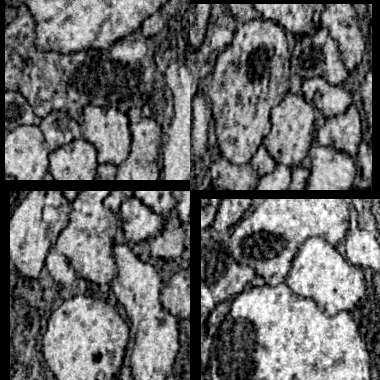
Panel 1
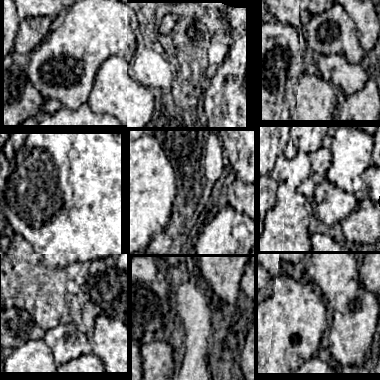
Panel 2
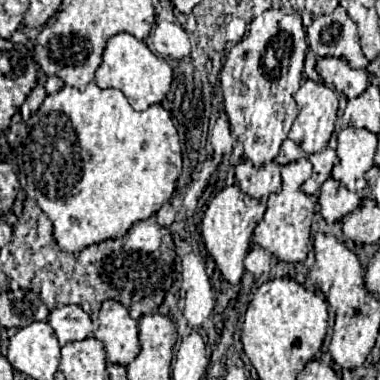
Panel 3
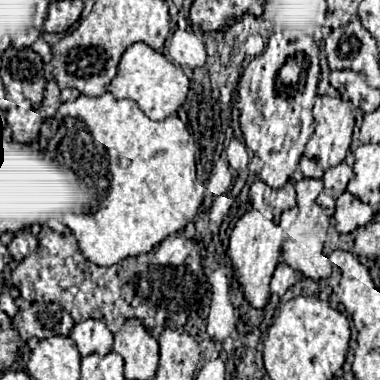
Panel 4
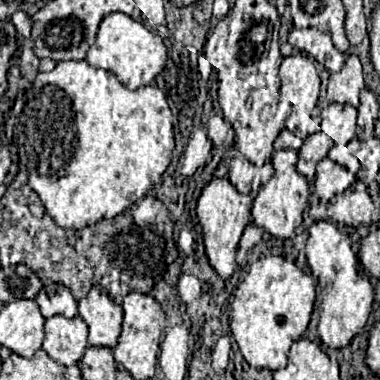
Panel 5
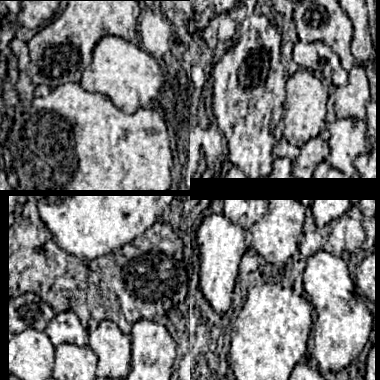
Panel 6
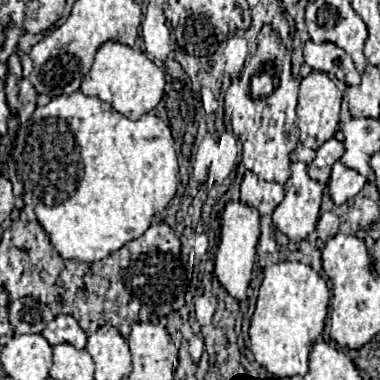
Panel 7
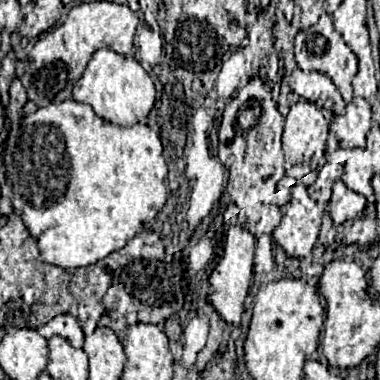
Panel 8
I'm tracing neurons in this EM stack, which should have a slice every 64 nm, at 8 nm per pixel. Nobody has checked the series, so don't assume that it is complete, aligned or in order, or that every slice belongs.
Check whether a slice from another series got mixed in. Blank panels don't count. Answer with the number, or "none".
none

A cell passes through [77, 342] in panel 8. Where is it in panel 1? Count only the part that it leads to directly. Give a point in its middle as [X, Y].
[59, 129]

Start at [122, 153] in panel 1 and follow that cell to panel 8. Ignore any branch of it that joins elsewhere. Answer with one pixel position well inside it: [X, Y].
[107, 357]

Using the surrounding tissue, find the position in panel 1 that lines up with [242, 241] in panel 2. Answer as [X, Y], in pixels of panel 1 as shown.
[53, 225]

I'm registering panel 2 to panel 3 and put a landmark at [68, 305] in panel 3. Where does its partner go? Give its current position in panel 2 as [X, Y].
[62, 324]

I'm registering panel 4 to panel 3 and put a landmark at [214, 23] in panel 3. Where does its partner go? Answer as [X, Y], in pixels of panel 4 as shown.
[233, 35]

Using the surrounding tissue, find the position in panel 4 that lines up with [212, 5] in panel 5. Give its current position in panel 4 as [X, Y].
[246, 45]

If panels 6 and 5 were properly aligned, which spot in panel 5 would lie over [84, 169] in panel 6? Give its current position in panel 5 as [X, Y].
[85, 145]

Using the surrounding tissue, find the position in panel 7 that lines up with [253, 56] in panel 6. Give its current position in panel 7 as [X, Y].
[266, 58]

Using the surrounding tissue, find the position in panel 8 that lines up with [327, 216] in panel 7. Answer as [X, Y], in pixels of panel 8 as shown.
[325, 238]

